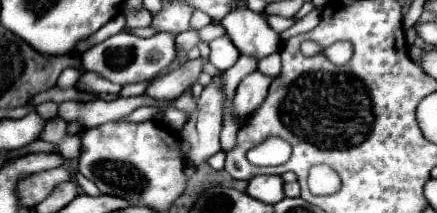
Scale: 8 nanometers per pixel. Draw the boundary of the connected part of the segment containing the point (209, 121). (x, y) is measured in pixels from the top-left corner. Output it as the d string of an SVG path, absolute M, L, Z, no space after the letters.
M222 73L214 75L212 81L204 87L198 109L182 129L182 135L190 141L190 163L198 167L210 155L220 151L220 129L222 129L222 109L224 109L224 91L222 91Z

